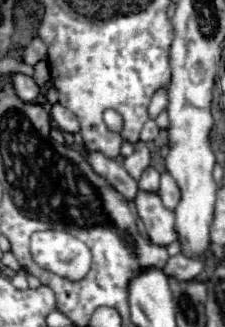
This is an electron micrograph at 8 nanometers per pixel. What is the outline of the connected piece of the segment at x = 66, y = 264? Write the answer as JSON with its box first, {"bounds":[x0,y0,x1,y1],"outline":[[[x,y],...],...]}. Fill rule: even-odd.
{"bounds":[31,232,91,280],"outline":[[[35,232],[31,236],[31,254],[41,268],[71,280],[81,280],[91,268],[89,248],[67,232]]]}

